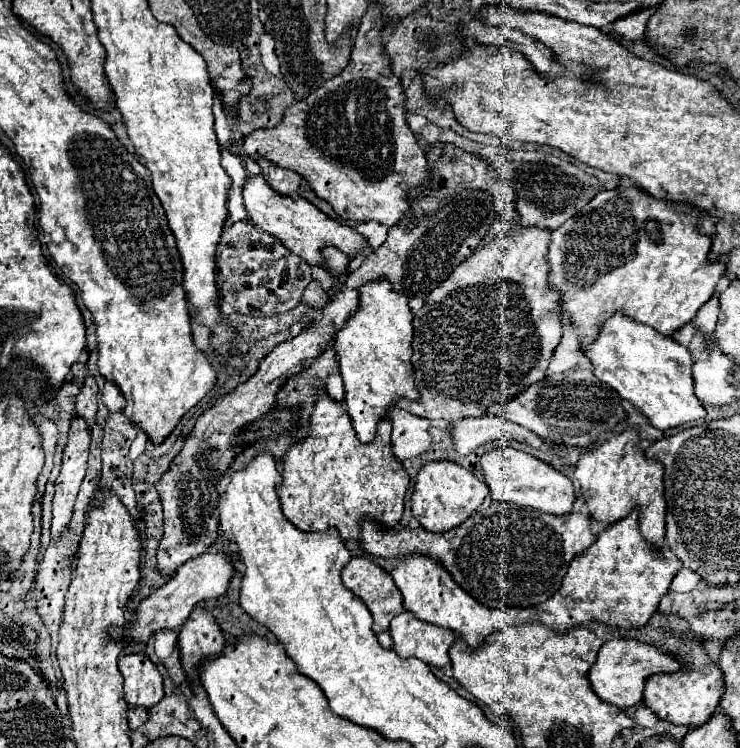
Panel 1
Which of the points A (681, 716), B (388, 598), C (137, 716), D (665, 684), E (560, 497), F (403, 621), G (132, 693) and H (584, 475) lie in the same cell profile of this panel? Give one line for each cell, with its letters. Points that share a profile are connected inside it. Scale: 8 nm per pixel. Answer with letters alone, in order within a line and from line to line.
A D
B
C
E
F
G
H

